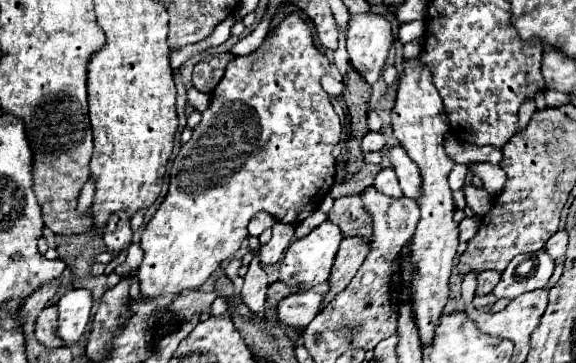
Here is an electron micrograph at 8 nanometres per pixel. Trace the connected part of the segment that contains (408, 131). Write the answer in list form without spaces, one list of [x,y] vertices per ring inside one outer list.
[[[416,59],[404,63],[404,73],[400,77],[396,105],[392,109],[392,129],[400,145],[406,149],[410,159],[418,165],[422,173],[422,197],[420,205],[420,223],[412,237],[412,259],[416,263],[414,281],[410,287],[410,301],[414,305],[414,317],[420,331],[422,345],[432,339],[436,323],[440,321],[442,309],[448,301],[448,277],[452,261],[458,247],[458,225],[452,215],[456,211],[452,189],[448,187],[448,175],[456,165],[444,151],[444,135],[450,131],[448,117],[442,107],[438,91],[432,87],[432,75],[428,67],[420,65]]]

